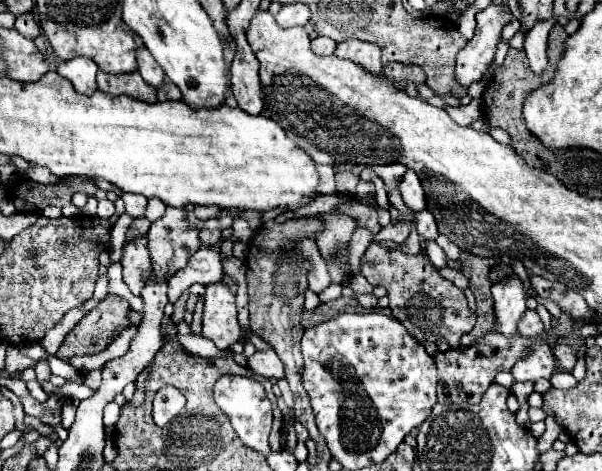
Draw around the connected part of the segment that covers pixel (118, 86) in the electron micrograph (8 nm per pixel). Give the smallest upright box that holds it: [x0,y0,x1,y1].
[98,71,156,103]

